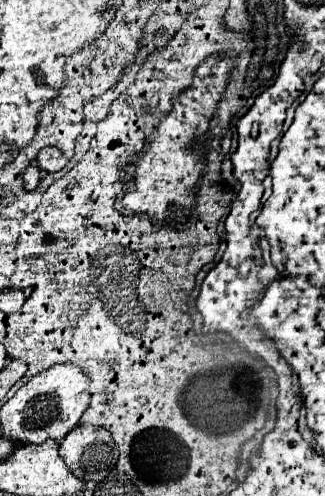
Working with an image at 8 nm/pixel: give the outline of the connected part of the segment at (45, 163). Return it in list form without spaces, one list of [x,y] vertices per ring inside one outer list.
[[[48,146],[48,148],[42,148],[38,152],[36,162],[44,172],[60,172],[68,164],[68,158],[58,148]]]

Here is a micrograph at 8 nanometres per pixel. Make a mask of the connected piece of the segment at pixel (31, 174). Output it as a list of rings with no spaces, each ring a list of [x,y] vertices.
[[[30,164],[28,170],[24,172],[24,186],[26,186],[26,190],[34,190],[38,186],[38,182],[42,180],[42,176],[44,176],[44,172],[36,164]]]

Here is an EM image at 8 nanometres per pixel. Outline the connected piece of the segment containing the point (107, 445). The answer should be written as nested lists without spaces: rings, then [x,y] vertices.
[[[76,426],[60,442],[60,458],[84,480],[106,478],[118,462],[112,434],[102,426]]]

